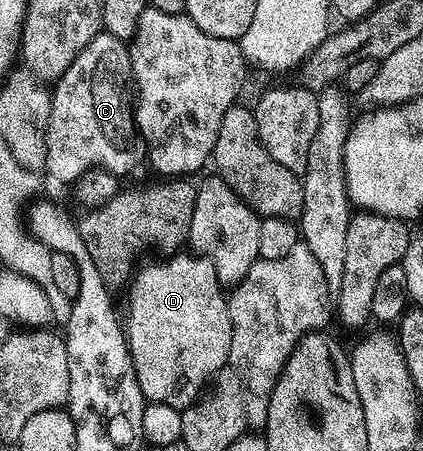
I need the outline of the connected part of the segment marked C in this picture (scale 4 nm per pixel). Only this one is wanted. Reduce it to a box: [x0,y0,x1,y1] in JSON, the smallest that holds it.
[44,33,146,185]

